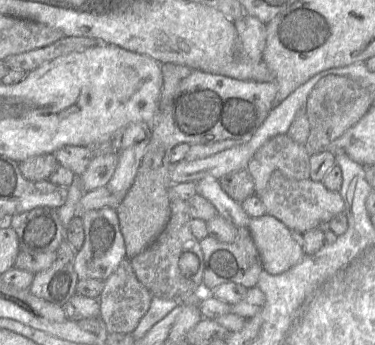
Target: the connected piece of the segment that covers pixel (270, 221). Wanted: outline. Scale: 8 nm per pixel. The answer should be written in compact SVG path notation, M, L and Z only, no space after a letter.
M265 214L258 218L251 218L248 229L260 255L262 270L271 275L286 272L298 264L306 255L293 239L291 230L273 216Z

